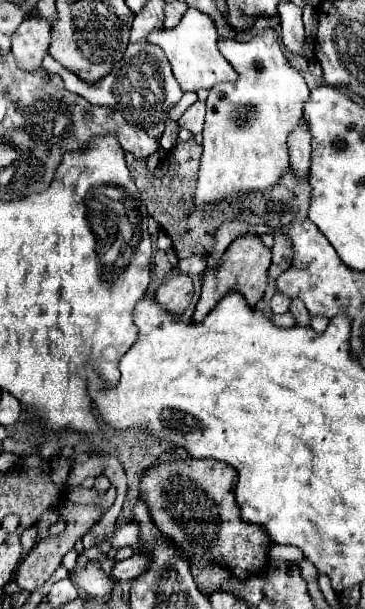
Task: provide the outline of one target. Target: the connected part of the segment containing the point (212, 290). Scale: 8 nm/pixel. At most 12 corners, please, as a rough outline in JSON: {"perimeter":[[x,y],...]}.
{"perimeter":[[237,237],[205,273],[193,323],[229,291],[255,307],[267,287],[271,249]]}

